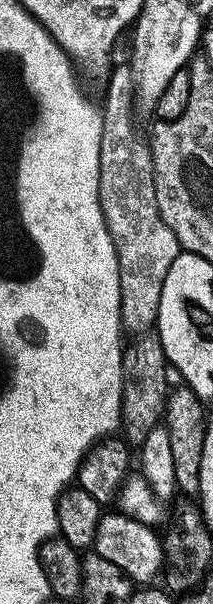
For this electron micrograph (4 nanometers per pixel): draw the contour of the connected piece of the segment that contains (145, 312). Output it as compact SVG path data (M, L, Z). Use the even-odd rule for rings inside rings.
M123 64L112 72L107 82L107 95L101 101L103 132L99 157L99 203L119 254L123 325L130 333L132 330L132 335L139 336L156 325L163 276L181 252L181 247L169 224L161 220L161 212L157 208L151 143L135 131L135 122L131 119L134 89L135 75L131 73L130 65Z

